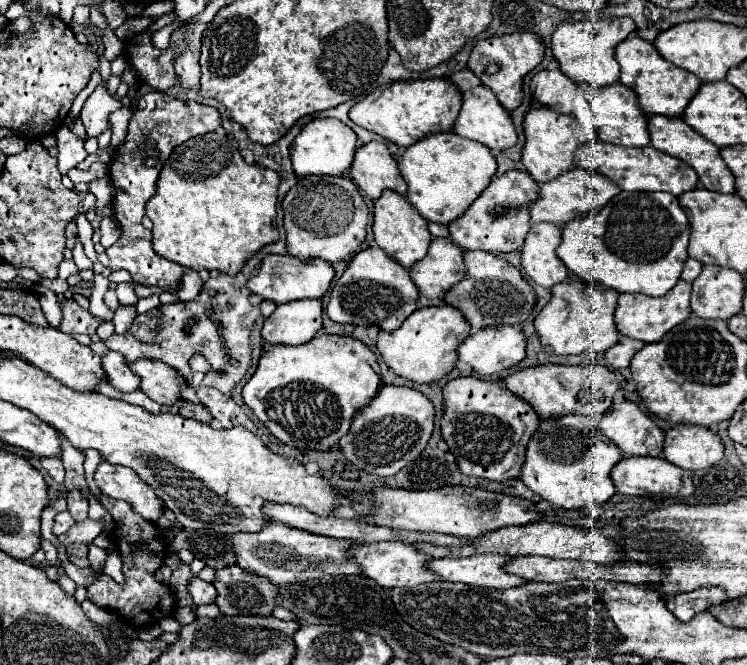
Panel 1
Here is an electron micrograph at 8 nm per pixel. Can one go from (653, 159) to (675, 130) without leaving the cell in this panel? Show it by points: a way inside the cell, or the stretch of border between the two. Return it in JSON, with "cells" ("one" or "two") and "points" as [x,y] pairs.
{"cells":"two","points":[[650,145],[691,166],[699,177],[699,186]]}

